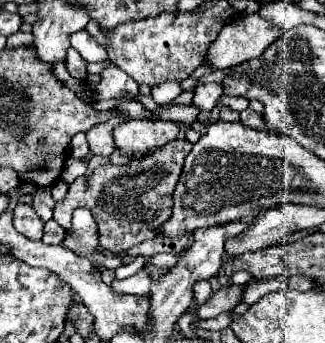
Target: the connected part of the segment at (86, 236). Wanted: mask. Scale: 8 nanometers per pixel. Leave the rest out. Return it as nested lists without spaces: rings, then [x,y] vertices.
[[[77,208],[73,212],[73,228],[61,242],[75,254],[91,260],[95,266],[103,264],[105,268],[119,268],[121,260],[107,258],[99,254],[99,240],[97,240],[97,224],[93,220],[93,214],[85,208]]]

